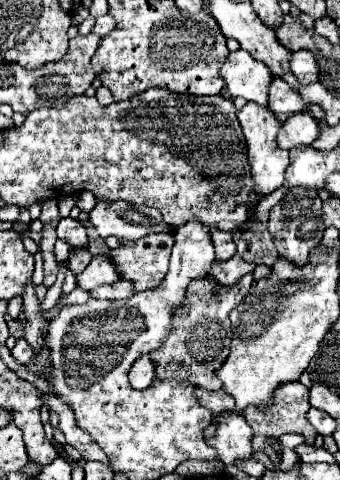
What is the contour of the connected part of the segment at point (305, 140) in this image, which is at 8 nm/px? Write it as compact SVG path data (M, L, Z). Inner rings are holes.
M299 112L289 116L279 134L277 134L277 144L283 150L291 150L295 146L309 146L319 134L319 124L313 120L309 112Z

